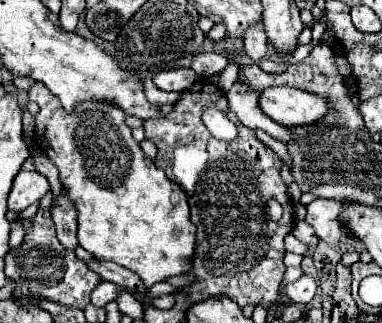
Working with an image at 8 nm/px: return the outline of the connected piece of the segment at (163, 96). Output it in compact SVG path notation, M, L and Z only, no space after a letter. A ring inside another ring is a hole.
M147 77L143 79L143 91L145 91L145 97L149 103L155 103L155 105L173 105L181 93L175 93L175 91L161 91L155 87L155 83Z

